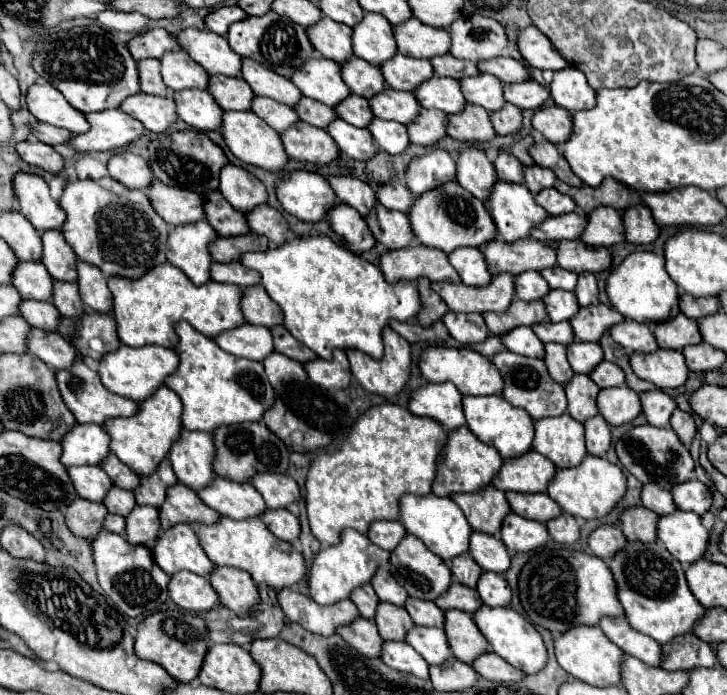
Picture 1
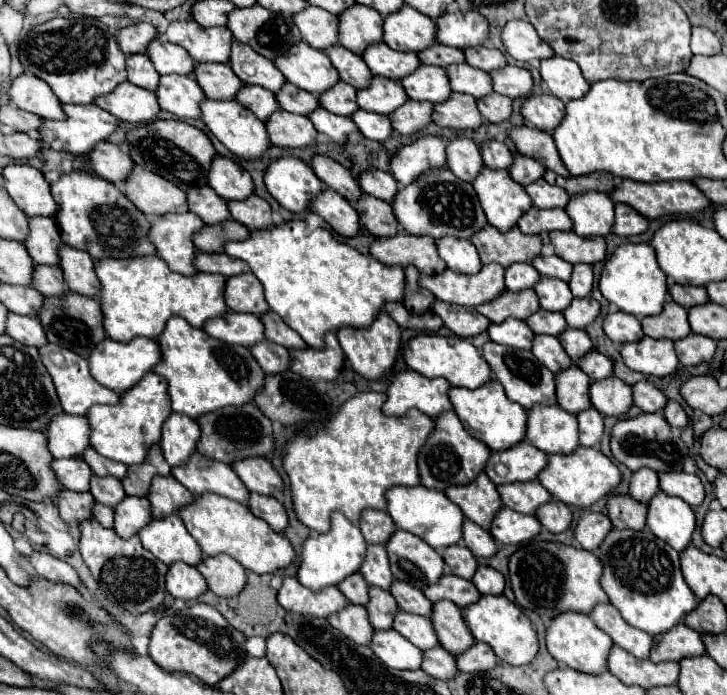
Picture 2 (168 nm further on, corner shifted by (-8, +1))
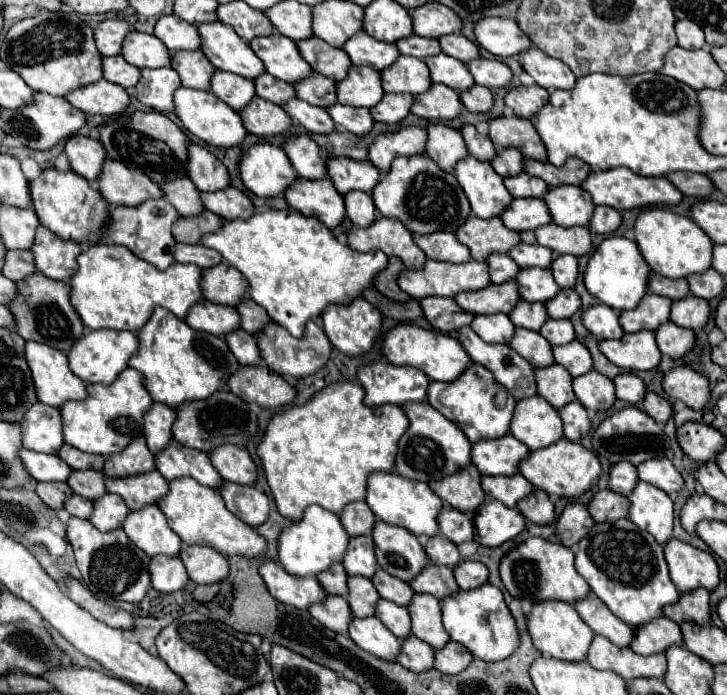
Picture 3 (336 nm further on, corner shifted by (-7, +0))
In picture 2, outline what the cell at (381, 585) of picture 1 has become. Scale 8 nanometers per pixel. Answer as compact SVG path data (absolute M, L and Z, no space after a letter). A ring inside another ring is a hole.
M368 545L366 551L366 559L362 561L360 573L366 577L368 585L374 587L382 587L382 589L390 589L390 581L394 579L390 573L390 565L388 565L388 555L384 545Z

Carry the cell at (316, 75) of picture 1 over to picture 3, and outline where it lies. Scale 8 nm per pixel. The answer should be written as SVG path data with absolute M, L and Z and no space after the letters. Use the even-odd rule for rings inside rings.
M273 34L267 38L253 38L249 44L255 54L263 60L269 74L289 84L297 84L299 80L313 74L311 66L303 62L299 48L293 40L281 34Z

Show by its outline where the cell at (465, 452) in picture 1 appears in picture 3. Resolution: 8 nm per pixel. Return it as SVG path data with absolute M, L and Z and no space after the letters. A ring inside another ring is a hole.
M409 402L407 406L403 406L403 410L411 426L399 440L395 470L401 476L429 484L429 482L443 480L445 476L451 476L457 470L463 470L471 464L471 442L463 434L463 430L459 430L459 426L443 418L431 404Z

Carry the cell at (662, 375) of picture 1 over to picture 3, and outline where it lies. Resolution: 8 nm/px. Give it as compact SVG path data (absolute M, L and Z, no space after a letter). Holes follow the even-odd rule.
M649 330L625 334L619 340L603 340L599 348L609 362L623 370L653 370L661 362L661 350Z

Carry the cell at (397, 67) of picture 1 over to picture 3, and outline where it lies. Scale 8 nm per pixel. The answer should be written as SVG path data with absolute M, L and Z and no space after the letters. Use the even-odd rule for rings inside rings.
M357 32L343 46L355 66L371 66L375 70L385 70L399 58L399 50L395 44L379 42L371 38L367 32Z

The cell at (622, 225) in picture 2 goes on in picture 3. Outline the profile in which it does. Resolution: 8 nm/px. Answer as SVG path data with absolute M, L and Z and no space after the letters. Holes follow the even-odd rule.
M597 206L593 220L591 220L591 230L597 234L611 234L621 226L621 212L617 212L615 208L609 206Z

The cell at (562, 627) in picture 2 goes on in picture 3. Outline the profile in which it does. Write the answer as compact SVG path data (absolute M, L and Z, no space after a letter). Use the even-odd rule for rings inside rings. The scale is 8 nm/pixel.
M557 600L535 604L533 612L527 616L527 626L535 648L543 656L551 656L567 662L583 662L595 638L595 634L591 634L591 628L579 618L579 614L575 614L575 608L567 602L557 602Z

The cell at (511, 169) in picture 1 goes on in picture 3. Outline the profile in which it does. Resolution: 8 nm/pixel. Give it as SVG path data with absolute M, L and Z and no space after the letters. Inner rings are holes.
M471 124L463 126L461 134L465 138L465 144L467 144L467 150L471 156L475 156L477 160L483 160L483 162L491 162L491 158L495 158L495 154L497 154L495 144L491 142L489 136L481 136L475 130L475 126L471 126Z

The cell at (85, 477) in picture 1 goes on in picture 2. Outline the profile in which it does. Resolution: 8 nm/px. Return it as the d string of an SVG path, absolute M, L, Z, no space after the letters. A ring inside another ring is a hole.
M80 457L52 459L50 467L64 489L70 489L70 491L88 491L90 489L92 471L88 469L88 465L84 465L84 461Z

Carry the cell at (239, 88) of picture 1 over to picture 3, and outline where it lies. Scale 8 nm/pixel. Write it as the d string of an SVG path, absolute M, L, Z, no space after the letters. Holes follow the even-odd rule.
M201 50L175 52L171 56L171 64L177 70L183 86L205 92L211 88L211 74L215 74L215 66L211 66L209 58Z

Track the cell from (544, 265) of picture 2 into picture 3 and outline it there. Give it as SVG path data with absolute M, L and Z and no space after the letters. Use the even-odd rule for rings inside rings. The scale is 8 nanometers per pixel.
M519 244L519 246L515 246L509 252L509 256L521 268L533 268L533 266L537 266L537 268L551 268L551 262L555 260L553 252L547 250L547 248L543 248L543 246L539 246L539 244L533 244L533 246Z

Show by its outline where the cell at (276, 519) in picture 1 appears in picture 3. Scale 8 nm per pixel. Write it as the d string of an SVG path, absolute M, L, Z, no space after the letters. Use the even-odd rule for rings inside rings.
M225 482L223 488L219 490L219 494L223 496L227 508L237 518L247 522L249 526L255 528L255 526L261 526L261 522L267 520L269 498L263 490L259 490L255 486L241 486L241 484Z

